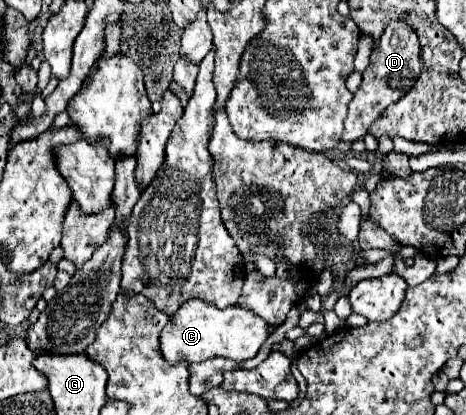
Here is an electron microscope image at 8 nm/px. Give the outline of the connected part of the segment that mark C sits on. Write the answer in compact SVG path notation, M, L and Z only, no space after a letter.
M188 300L172 316L172 322L168 322L166 328L162 330L160 350L170 364L176 364L178 360L202 362L214 356L224 356L242 362L254 358L262 348L262 344L268 340L268 336L270 336L270 324L266 324L266 320L262 320L260 316L254 316L250 308L234 304L230 308L220 310L204 300Z

